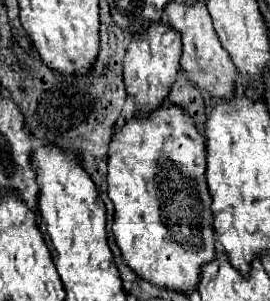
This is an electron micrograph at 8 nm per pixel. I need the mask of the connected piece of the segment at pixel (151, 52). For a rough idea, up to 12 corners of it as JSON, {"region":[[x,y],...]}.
{"region":[[161,21],[133,35],[123,79],[137,111],[167,99],[181,37]]}

